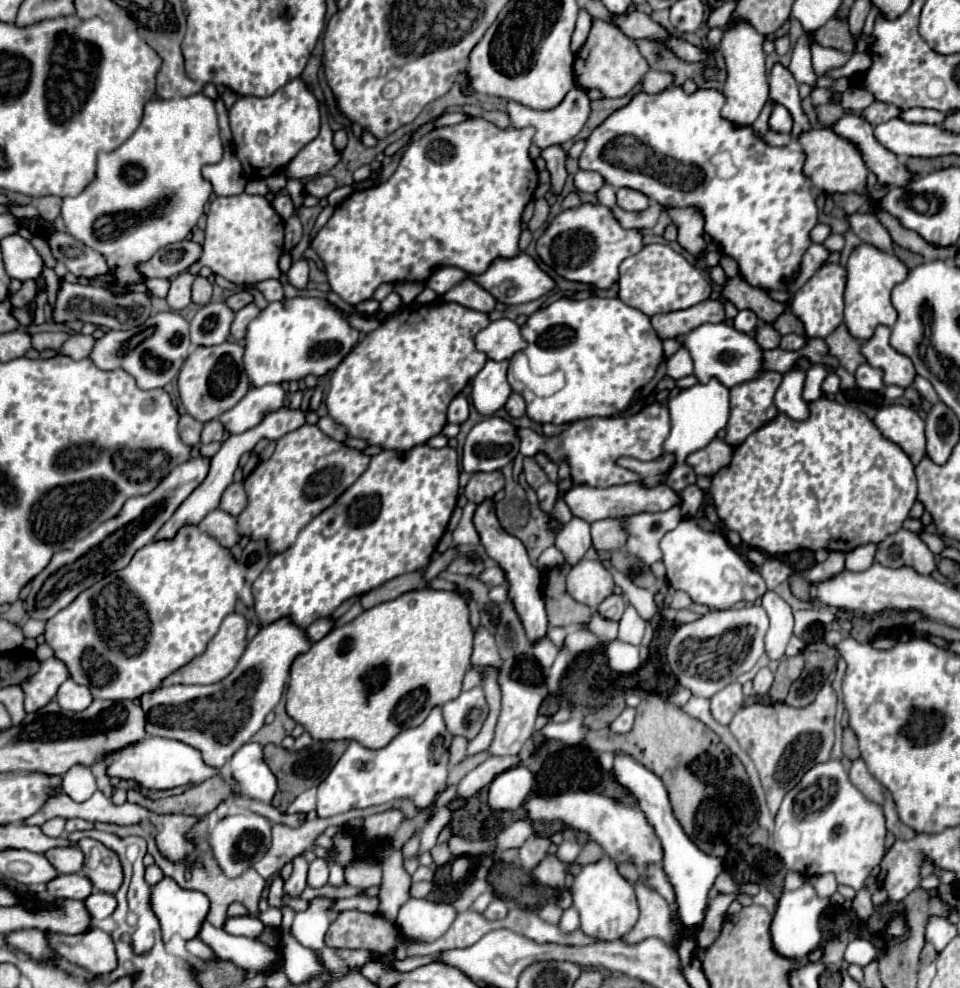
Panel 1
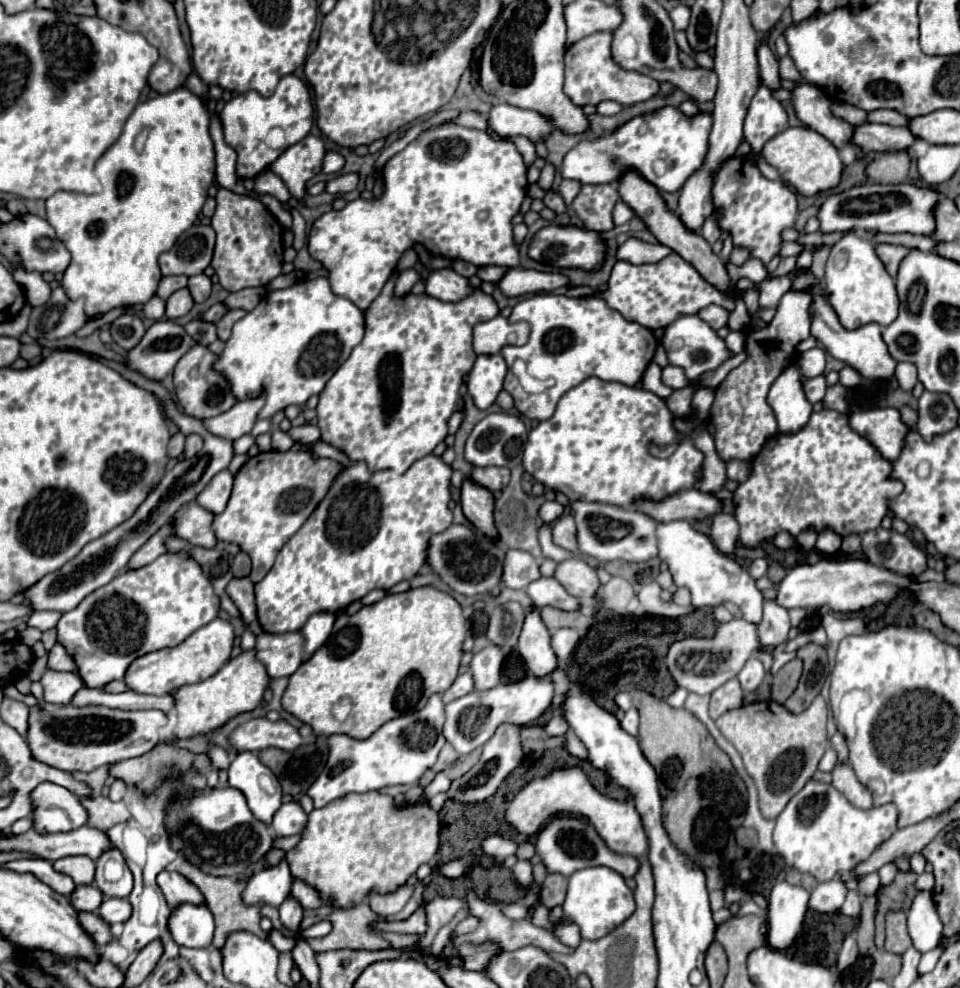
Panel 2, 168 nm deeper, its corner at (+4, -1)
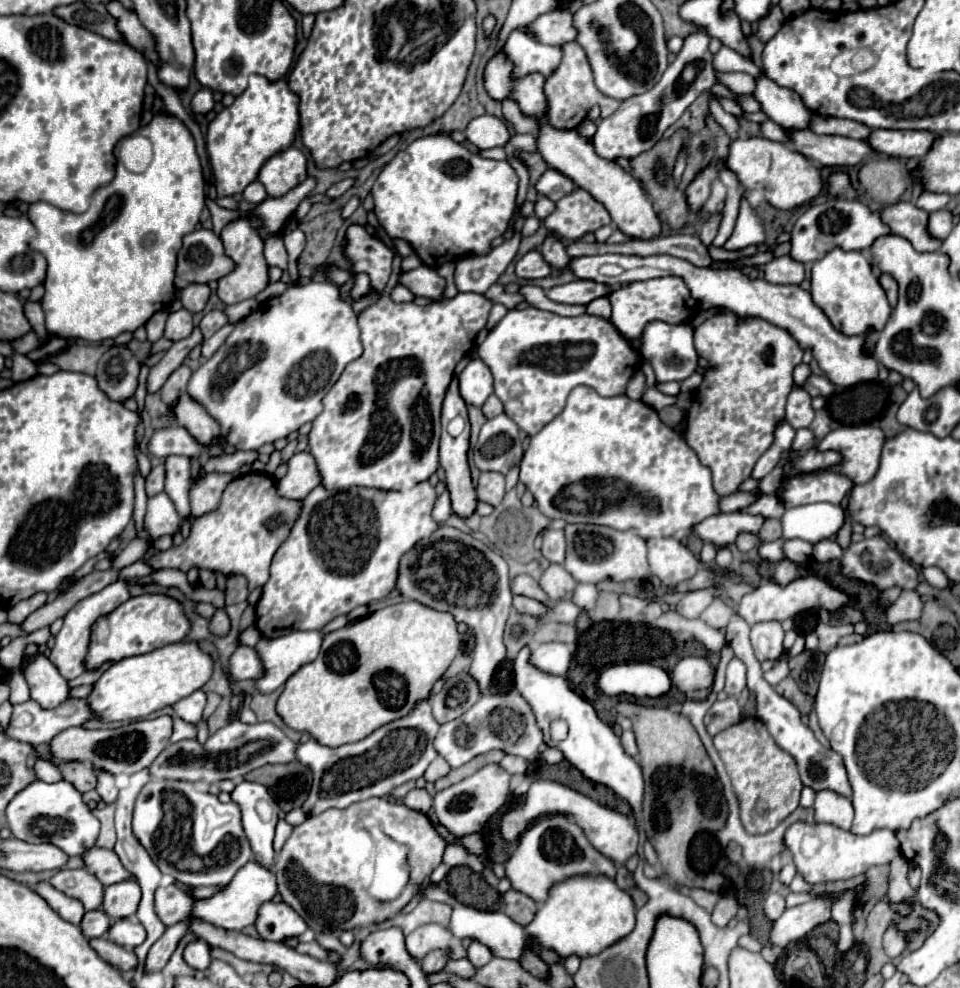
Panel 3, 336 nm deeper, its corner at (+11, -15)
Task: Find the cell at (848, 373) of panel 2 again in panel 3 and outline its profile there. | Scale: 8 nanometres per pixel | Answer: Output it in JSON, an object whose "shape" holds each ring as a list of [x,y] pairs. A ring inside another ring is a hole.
{"shape":[[[811,376],[805,384],[805,390],[811,394],[811,396],[823,396],[823,398],[829,398],[833,392],[835,392],[835,386],[831,384],[831,380],[827,376]]]}

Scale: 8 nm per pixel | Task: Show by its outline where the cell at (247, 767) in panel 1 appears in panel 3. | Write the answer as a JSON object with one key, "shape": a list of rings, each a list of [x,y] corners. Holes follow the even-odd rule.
{"shape":[[[241,780],[235,786],[235,790],[231,792],[231,800],[241,808],[243,828],[255,852],[255,860],[265,868],[271,868],[275,860],[275,852],[271,844],[273,844],[279,806],[269,796],[263,784],[247,782],[247,780]]]}

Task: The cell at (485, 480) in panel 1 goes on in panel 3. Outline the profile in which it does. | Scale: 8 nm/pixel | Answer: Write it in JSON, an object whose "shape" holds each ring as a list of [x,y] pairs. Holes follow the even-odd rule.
{"shape":[[[483,472],[477,482],[477,498],[491,506],[499,506],[505,496],[505,476],[499,472]]]}

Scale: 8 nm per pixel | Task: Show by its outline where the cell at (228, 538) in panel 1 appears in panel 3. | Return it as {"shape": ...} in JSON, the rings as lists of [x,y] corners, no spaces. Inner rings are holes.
{"shape":[[[165,492],[149,498],[147,514],[145,514],[145,528],[153,538],[175,536],[181,530],[181,516],[177,514],[175,506],[171,504]]]}

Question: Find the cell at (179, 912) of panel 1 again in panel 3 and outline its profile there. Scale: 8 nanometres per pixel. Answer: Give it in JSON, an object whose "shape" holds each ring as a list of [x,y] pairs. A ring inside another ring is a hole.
{"shape":[[[199,938],[193,940],[193,942],[189,942],[189,944],[185,946],[185,950],[183,950],[183,958],[185,958],[185,962],[187,962],[191,968],[195,968],[195,970],[207,968],[207,964],[211,962],[209,944],[203,942],[203,940],[199,940]]]}

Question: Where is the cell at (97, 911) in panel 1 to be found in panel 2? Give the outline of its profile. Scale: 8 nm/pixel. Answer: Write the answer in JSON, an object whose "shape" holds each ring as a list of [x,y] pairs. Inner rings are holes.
{"shape":[[[104,898],[102,906],[98,908],[98,914],[108,924],[126,922],[130,918],[130,914],[132,914],[132,906],[130,906],[130,902],[126,898]]]}

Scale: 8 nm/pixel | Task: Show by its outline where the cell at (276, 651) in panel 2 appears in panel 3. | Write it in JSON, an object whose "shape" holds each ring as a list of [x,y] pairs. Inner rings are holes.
{"shape":[[[239,646],[233,652],[229,672],[235,680],[257,680],[265,674],[263,662],[261,662],[257,650],[249,648],[249,646]]]}

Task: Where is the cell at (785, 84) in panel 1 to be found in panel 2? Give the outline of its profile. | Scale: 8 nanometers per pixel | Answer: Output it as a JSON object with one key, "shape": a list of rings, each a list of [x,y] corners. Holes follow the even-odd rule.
{"shape":[[[758,44],[756,56],[758,56],[758,66],[760,66],[762,82],[768,88],[776,90],[780,86],[780,76],[778,76],[778,60],[776,60],[774,52],[768,48],[768,44]]]}

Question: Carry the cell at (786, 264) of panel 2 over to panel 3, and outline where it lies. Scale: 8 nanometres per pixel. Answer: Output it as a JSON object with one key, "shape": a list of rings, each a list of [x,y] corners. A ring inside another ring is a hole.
{"shape":[[[829,200],[817,206],[811,206],[793,226],[791,232],[791,258],[797,262],[815,262],[821,260],[827,252],[833,248],[841,248],[845,252],[849,250],[869,250],[873,242],[881,236],[891,234],[891,228],[881,220],[881,210],[871,208],[863,200]]]}

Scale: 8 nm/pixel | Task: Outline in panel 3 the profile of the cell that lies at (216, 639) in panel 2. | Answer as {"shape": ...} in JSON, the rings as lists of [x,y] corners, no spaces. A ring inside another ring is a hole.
{"shape":[[[185,640],[143,656],[131,656],[127,660],[121,660],[119,664],[111,664],[93,686],[87,702],[103,722],[137,720],[179,702],[195,690],[201,690],[211,676],[213,658],[203,652],[197,642]]]}

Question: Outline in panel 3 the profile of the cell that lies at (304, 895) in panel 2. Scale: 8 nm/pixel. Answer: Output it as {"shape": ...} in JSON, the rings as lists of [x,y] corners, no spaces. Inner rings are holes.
{"shape":[[[267,902],[259,910],[259,920],[255,922],[257,932],[263,940],[281,942],[287,936],[299,936],[307,930],[305,920],[285,902]]]}

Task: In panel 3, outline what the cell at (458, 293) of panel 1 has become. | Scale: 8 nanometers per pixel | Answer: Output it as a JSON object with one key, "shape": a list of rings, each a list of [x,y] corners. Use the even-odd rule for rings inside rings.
{"shape":[[[419,266],[411,272],[405,272],[399,276],[399,282],[407,286],[415,296],[425,296],[433,302],[443,300],[443,290],[445,290],[445,280],[437,274],[437,270]]]}

